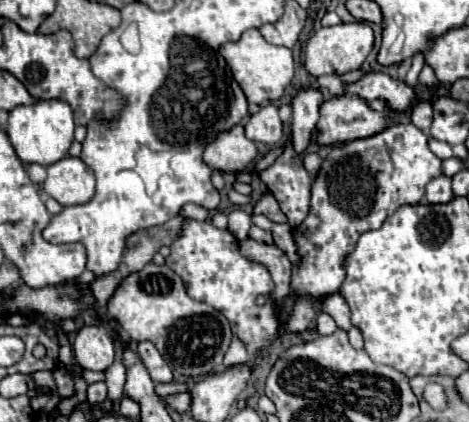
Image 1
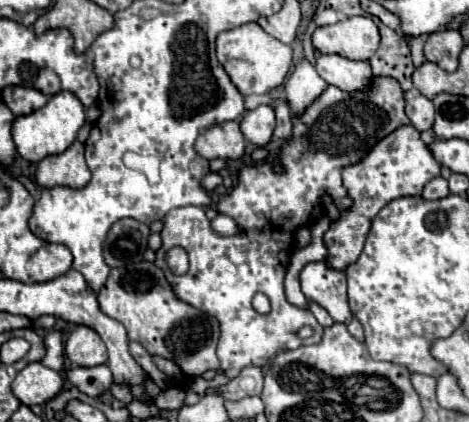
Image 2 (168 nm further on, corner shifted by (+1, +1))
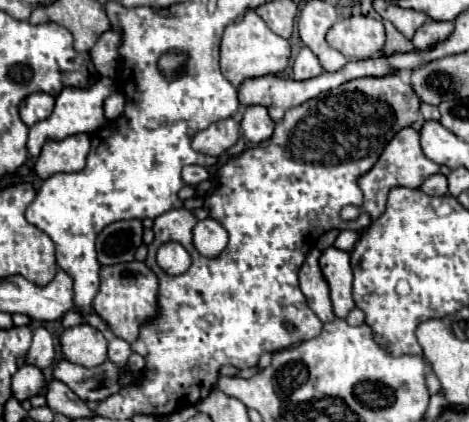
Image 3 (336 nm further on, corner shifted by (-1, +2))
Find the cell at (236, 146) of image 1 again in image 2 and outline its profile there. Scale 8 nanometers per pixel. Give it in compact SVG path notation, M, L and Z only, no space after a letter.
M229 120L217 126L211 126L195 140L195 150L207 160L231 158L237 160L245 152L245 138L239 130L239 122Z

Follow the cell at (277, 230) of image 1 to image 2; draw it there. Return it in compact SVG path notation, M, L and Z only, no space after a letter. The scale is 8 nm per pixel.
M309 262L301 270L301 288L303 294L323 306L335 322L351 322L353 314L347 302L347 282L343 270L333 270L327 262Z

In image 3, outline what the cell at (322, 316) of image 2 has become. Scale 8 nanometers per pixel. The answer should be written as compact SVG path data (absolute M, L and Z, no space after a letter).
M311 249L305 263L299 269L299 285L303 295L307 297L307 303L311 307L311 311L323 321L333 321L333 307L331 307L331 299L329 299L329 287L321 275L319 269L319 249Z

